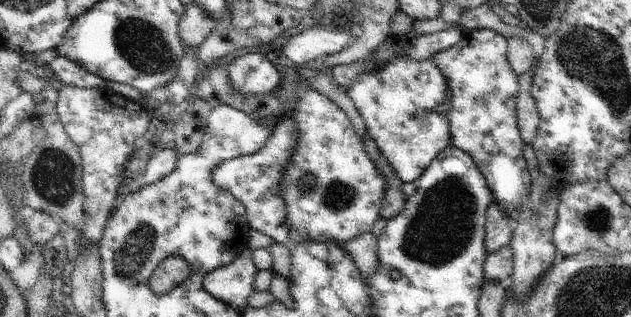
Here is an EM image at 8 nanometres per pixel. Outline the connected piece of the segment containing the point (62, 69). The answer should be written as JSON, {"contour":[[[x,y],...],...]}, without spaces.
{"contour":[[[57,55],[53,62],[50,62],[53,75],[64,82],[67,86],[79,87],[82,89],[101,88],[106,86],[106,81],[97,75],[87,72],[85,68],[77,66],[75,62]]]}

